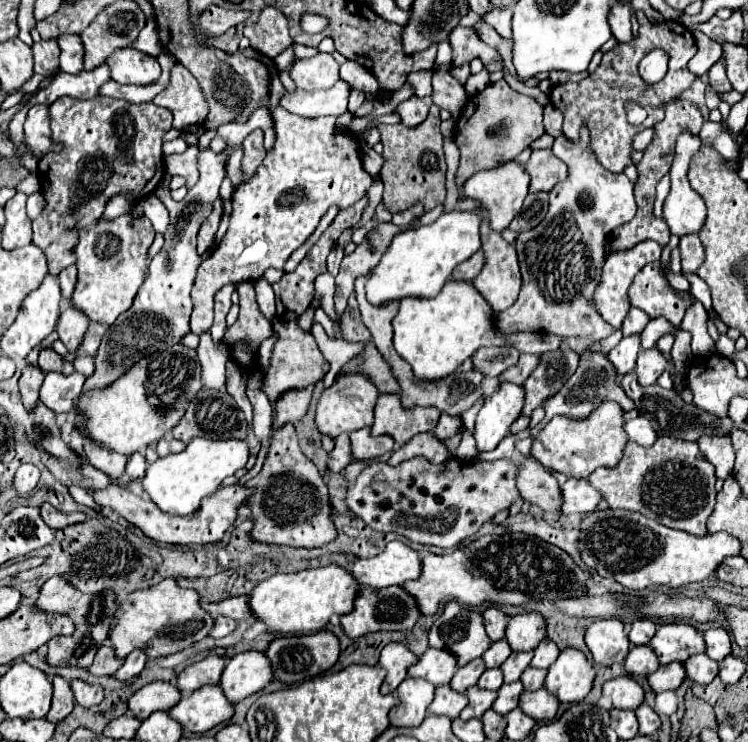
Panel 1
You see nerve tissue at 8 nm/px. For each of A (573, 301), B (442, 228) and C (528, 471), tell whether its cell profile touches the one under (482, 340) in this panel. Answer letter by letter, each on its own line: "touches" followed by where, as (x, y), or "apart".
A: touches (542, 333)
B: touches (425, 298)
C: apart

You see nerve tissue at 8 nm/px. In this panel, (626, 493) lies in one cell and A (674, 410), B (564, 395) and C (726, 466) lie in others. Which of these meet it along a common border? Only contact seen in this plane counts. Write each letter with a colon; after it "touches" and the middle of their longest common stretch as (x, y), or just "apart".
A: touches (678, 438)
B: apart
C: touches (707, 459)

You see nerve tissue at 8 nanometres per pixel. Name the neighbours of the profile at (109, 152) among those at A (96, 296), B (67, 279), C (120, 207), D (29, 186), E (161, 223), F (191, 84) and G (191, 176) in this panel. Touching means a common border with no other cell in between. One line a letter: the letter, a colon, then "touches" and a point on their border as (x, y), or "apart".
A: touches (78, 238)
B: touches (65, 268)
C: touches (113, 197)
D: touches (39, 182)
E: touches (145, 197)
F: touches (165, 108)
G: touches (163, 167)

